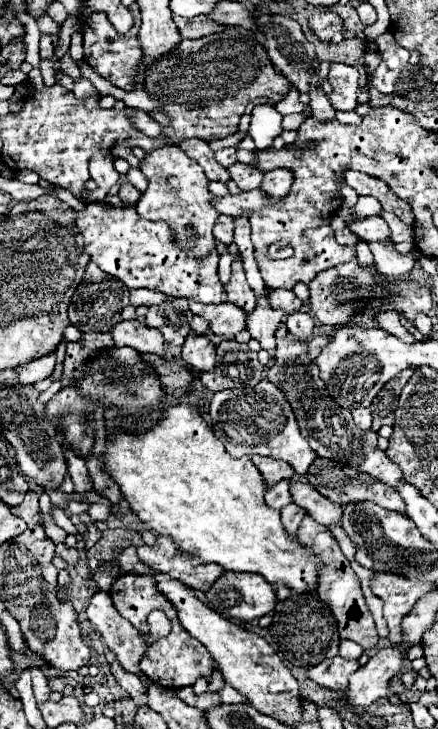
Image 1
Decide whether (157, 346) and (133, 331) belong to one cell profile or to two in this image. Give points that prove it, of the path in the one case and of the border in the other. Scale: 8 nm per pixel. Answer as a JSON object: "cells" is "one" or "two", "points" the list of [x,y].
{"cells":"one","points":[[148,346]]}

